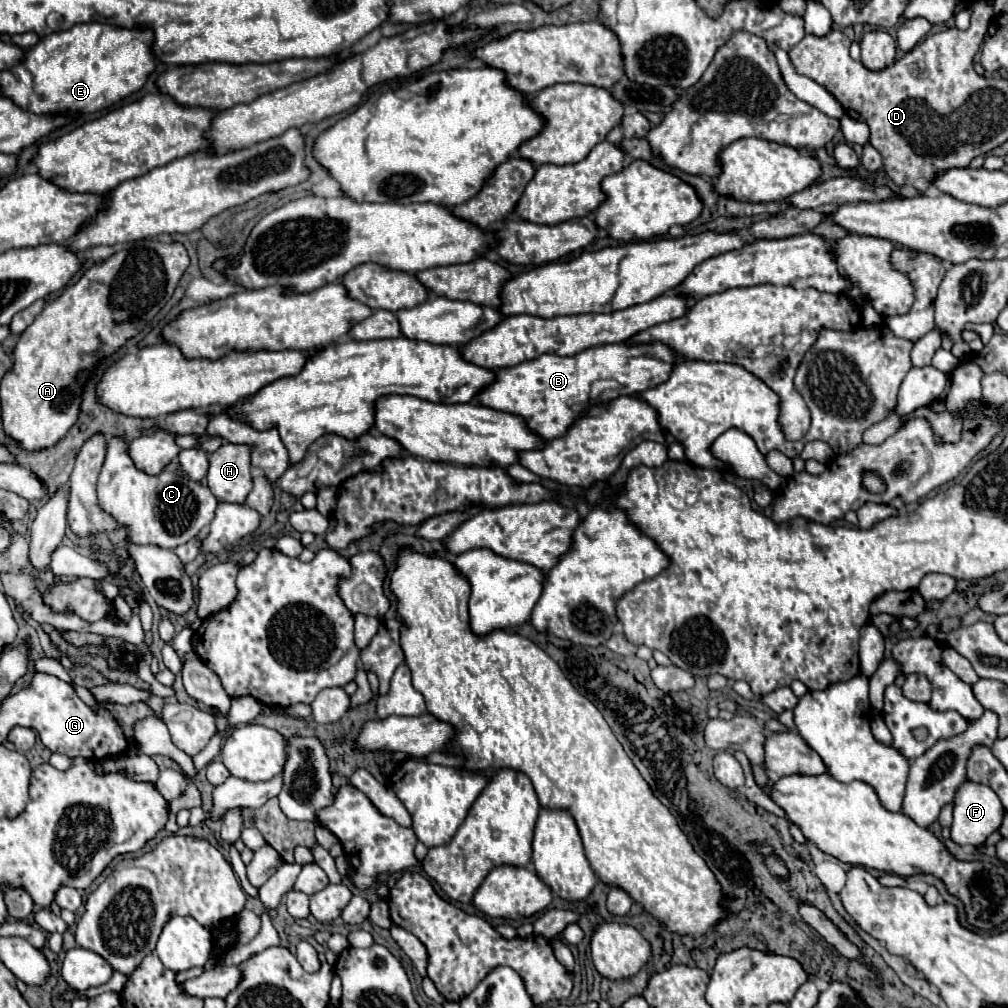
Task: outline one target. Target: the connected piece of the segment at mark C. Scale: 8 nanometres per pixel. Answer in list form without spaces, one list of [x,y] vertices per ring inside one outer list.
[[[125,435],[109,437],[107,457],[99,473],[97,497],[101,507],[113,515],[125,529],[131,533],[131,541],[141,545],[159,545],[165,549],[175,549],[181,543],[187,543],[205,529],[219,505],[217,497],[201,481],[193,481],[183,473],[179,461],[167,463],[159,475],[149,475],[143,469],[137,469],[129,457],[129,447]]]

